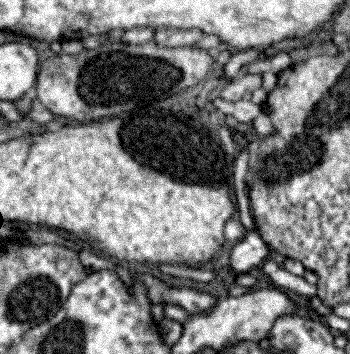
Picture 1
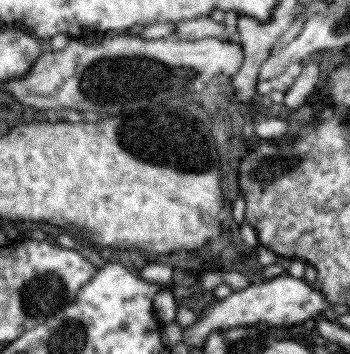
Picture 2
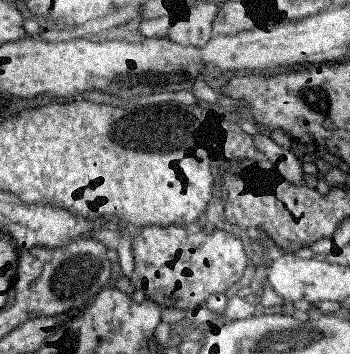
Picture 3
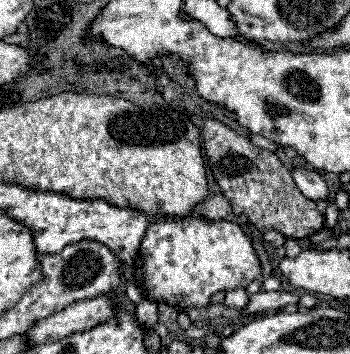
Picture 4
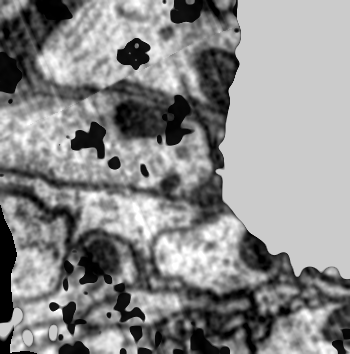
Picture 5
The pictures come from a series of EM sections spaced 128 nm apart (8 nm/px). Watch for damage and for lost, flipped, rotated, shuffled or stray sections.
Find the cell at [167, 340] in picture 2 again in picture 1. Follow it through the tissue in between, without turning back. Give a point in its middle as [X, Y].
[170, 330]

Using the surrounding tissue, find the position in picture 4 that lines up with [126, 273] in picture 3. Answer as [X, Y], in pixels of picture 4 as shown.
[126, 273]

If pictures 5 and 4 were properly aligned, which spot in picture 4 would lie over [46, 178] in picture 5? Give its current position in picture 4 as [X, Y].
[33, 183]

